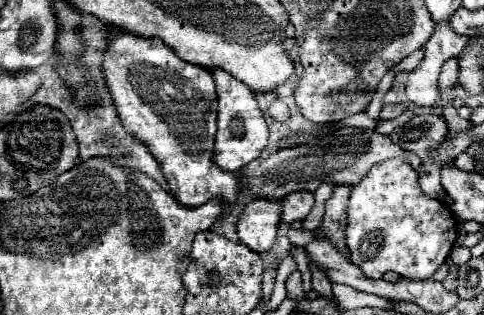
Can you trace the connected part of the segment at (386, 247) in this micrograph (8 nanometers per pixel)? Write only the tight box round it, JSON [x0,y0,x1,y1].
[345,161,457,281]

